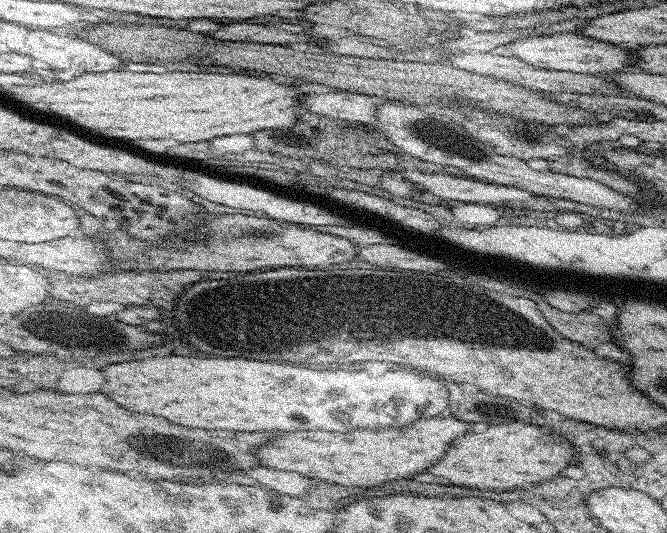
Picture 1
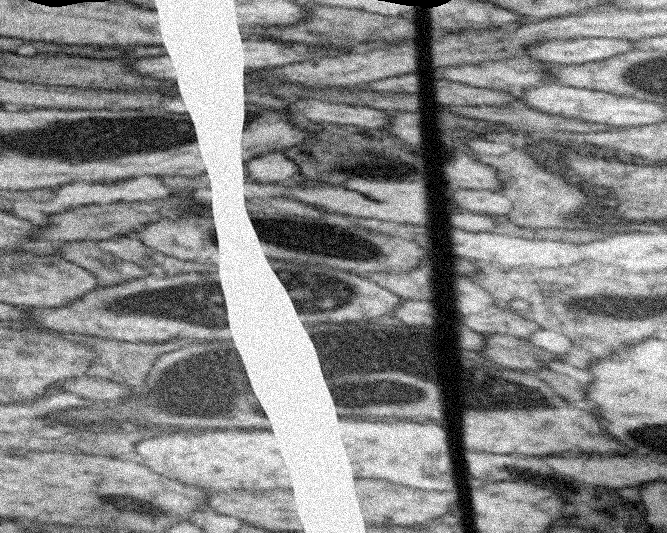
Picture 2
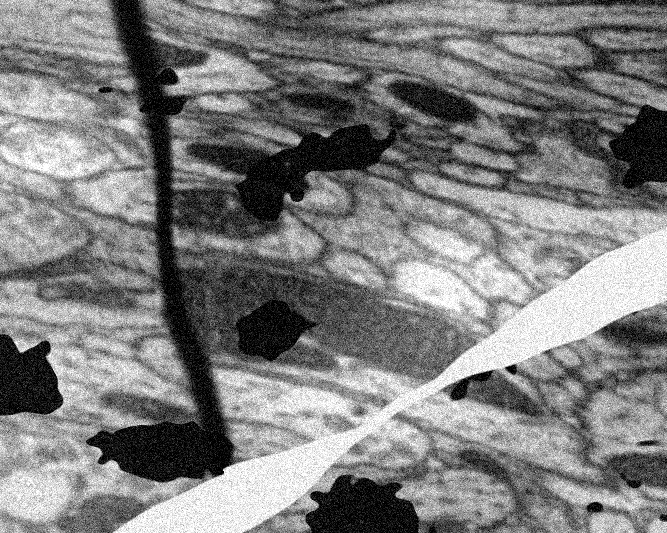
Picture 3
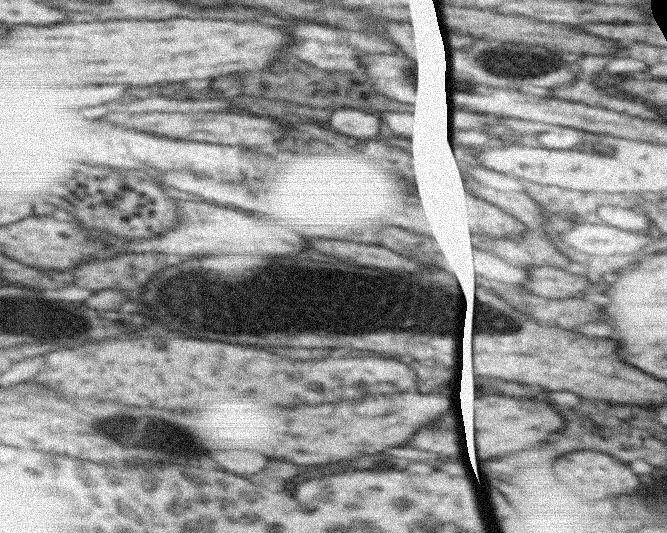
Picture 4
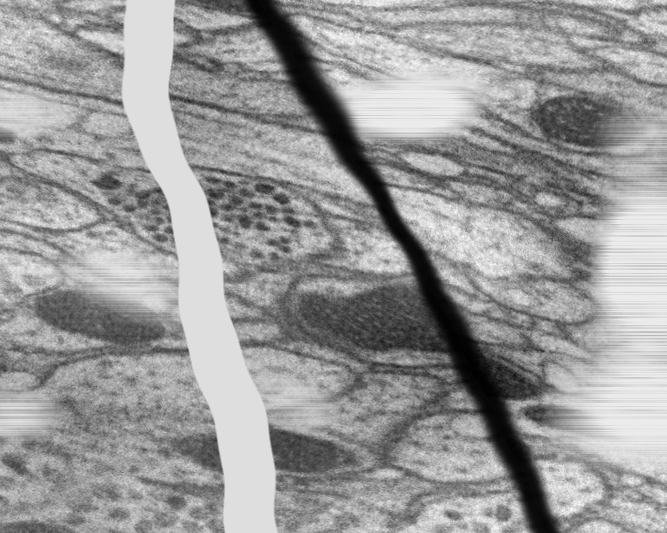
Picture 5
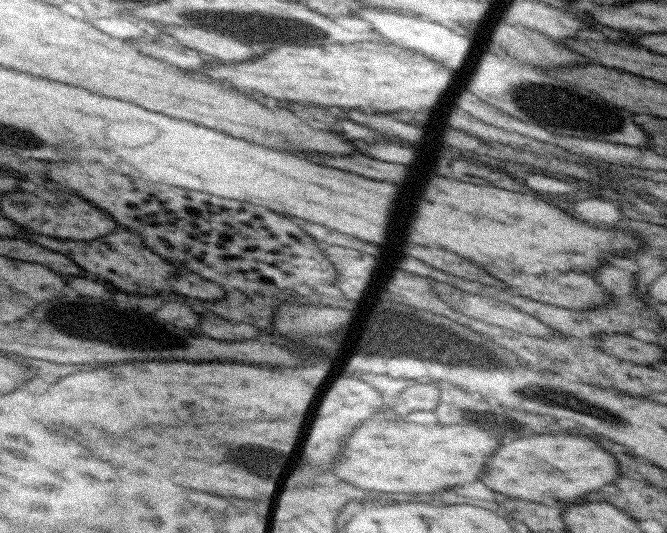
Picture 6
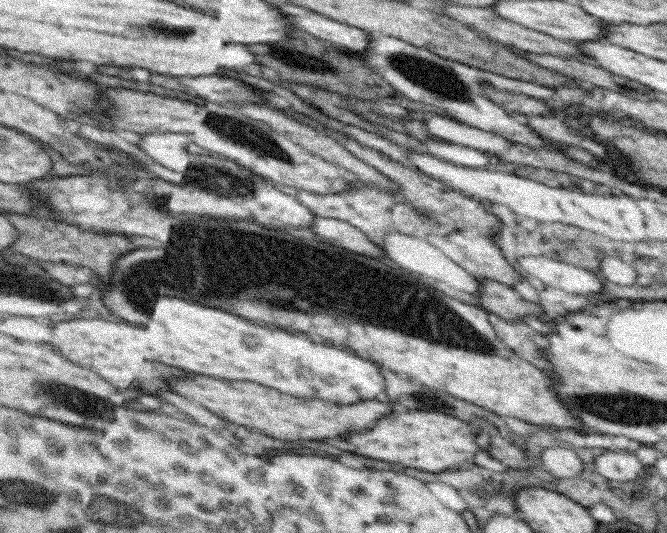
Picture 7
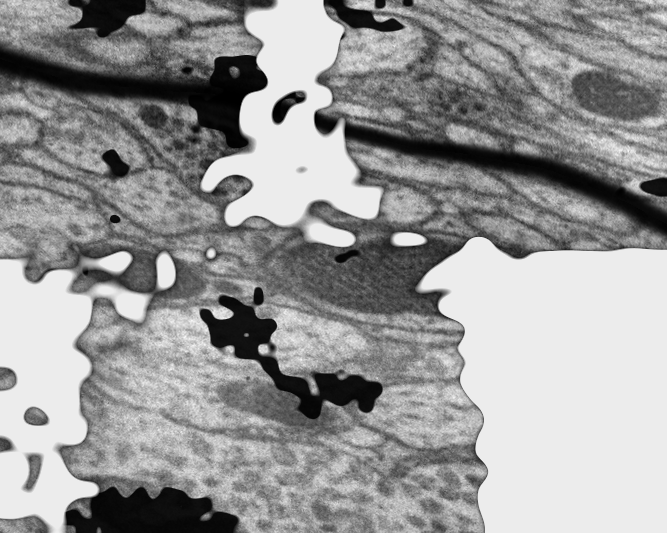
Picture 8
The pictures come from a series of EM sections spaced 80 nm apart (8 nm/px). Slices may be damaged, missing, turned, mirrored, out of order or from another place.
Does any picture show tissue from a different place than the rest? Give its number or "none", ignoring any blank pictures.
none

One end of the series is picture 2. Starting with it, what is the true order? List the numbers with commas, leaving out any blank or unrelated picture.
2, 3, 7, 1, 4, 8, 5, 6

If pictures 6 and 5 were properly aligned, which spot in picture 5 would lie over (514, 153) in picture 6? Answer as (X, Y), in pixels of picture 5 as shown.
(528, 171)

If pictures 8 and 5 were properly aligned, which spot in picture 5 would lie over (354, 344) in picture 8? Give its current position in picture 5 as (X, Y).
(352, 384)

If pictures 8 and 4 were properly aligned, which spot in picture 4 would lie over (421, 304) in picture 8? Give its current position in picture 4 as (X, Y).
(319, 326)

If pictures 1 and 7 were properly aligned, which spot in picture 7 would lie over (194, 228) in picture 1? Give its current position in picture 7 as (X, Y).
(157, 196)

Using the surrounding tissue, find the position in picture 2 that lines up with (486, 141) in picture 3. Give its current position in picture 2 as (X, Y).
(481, 185)

